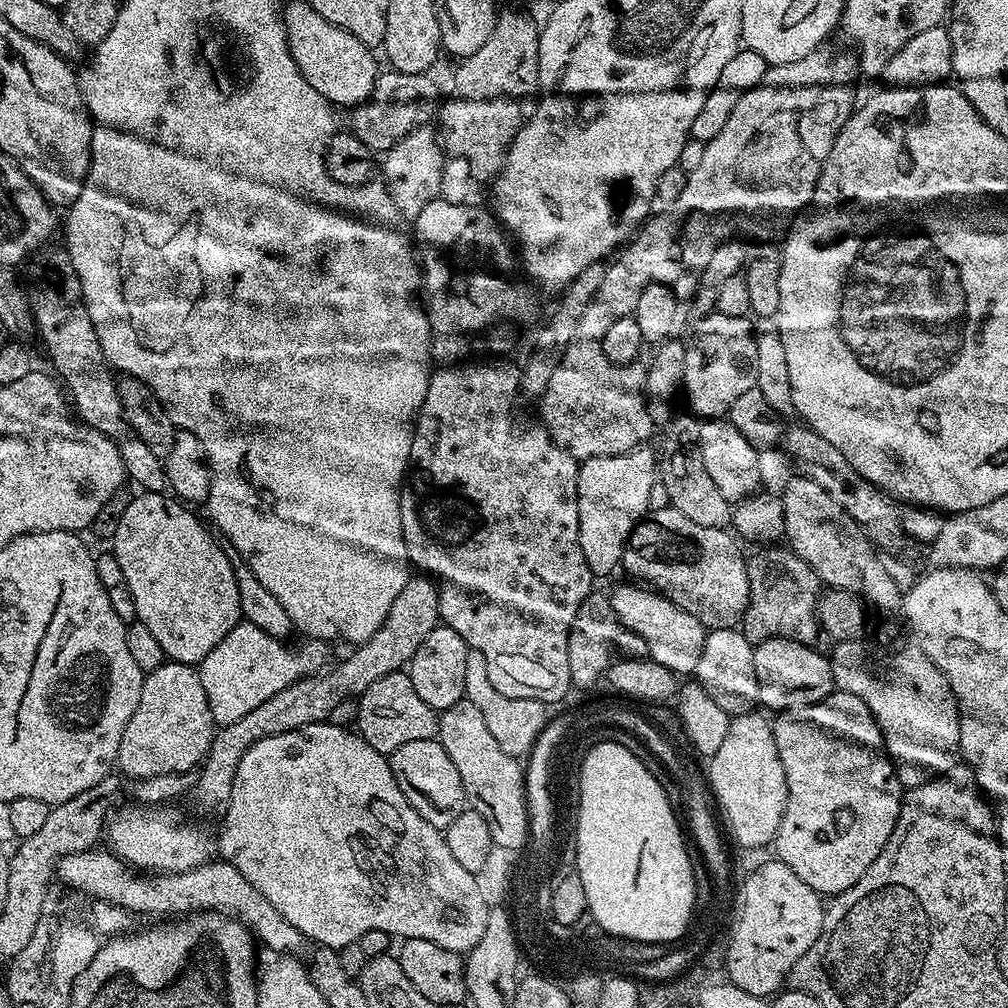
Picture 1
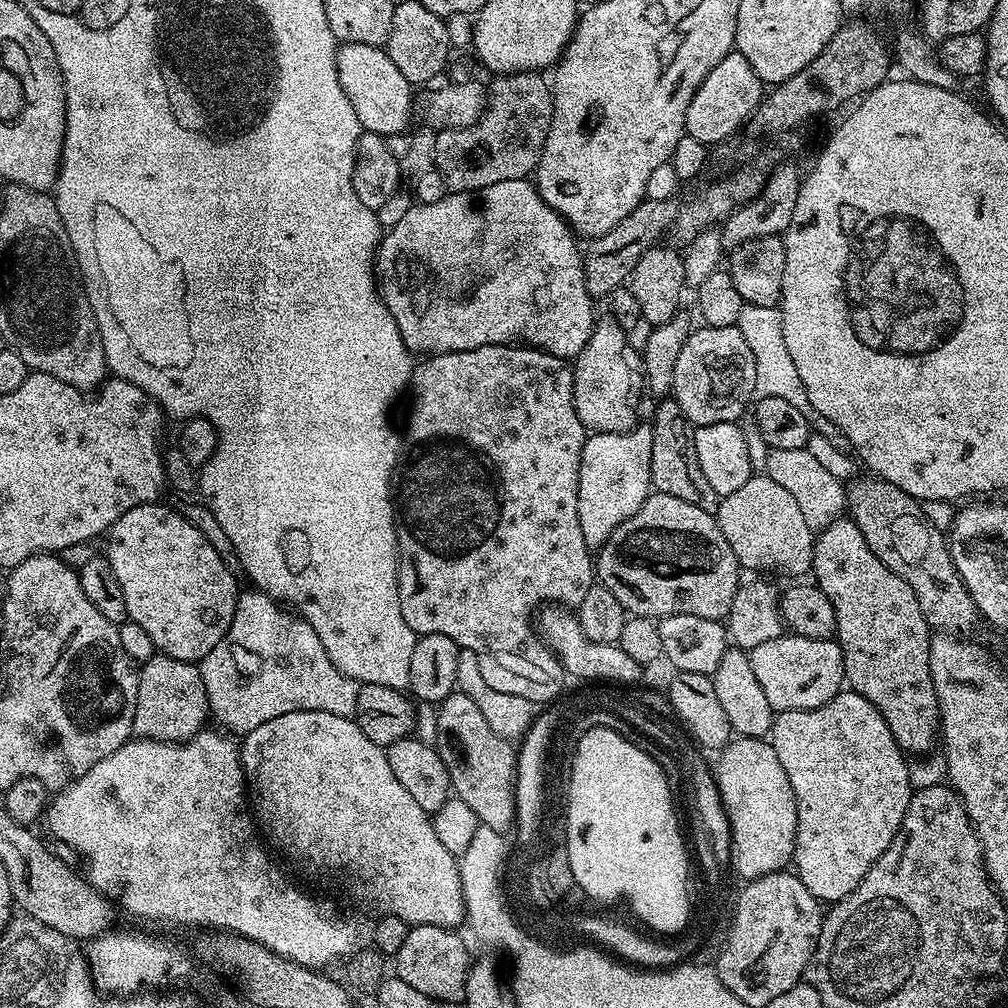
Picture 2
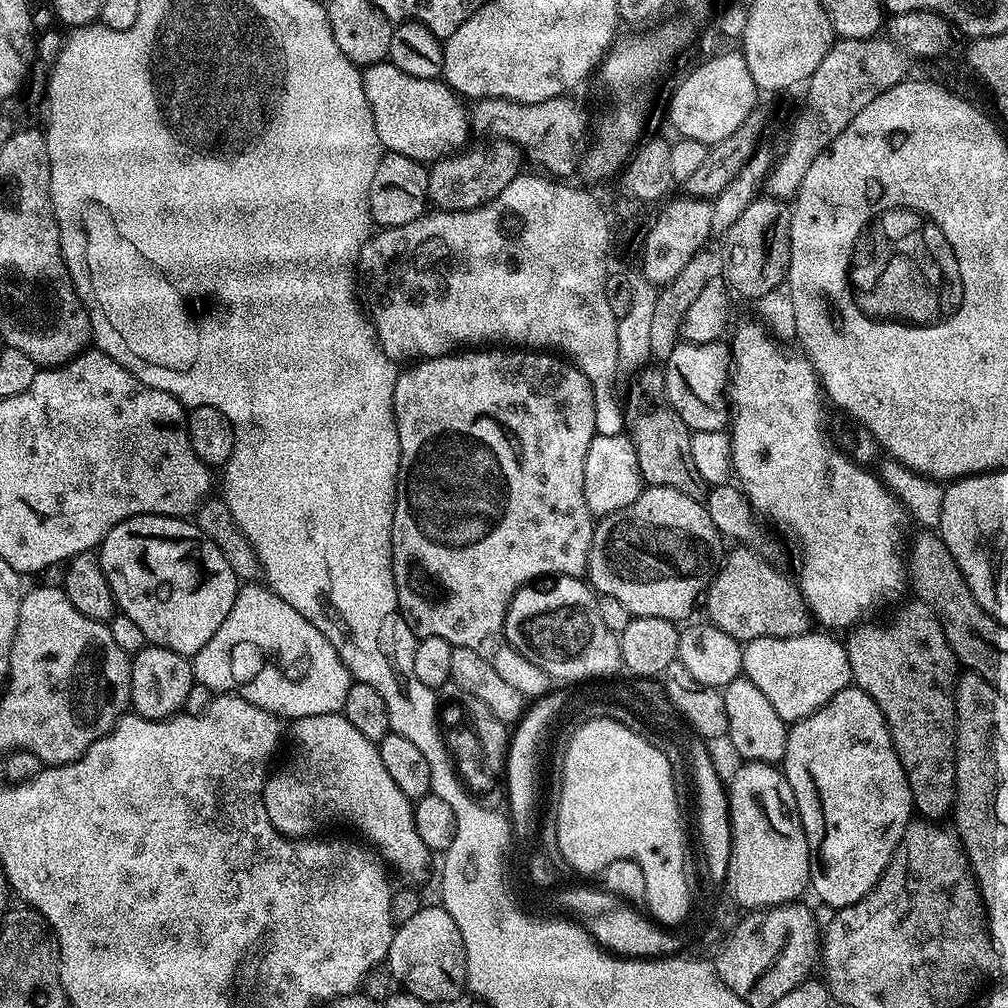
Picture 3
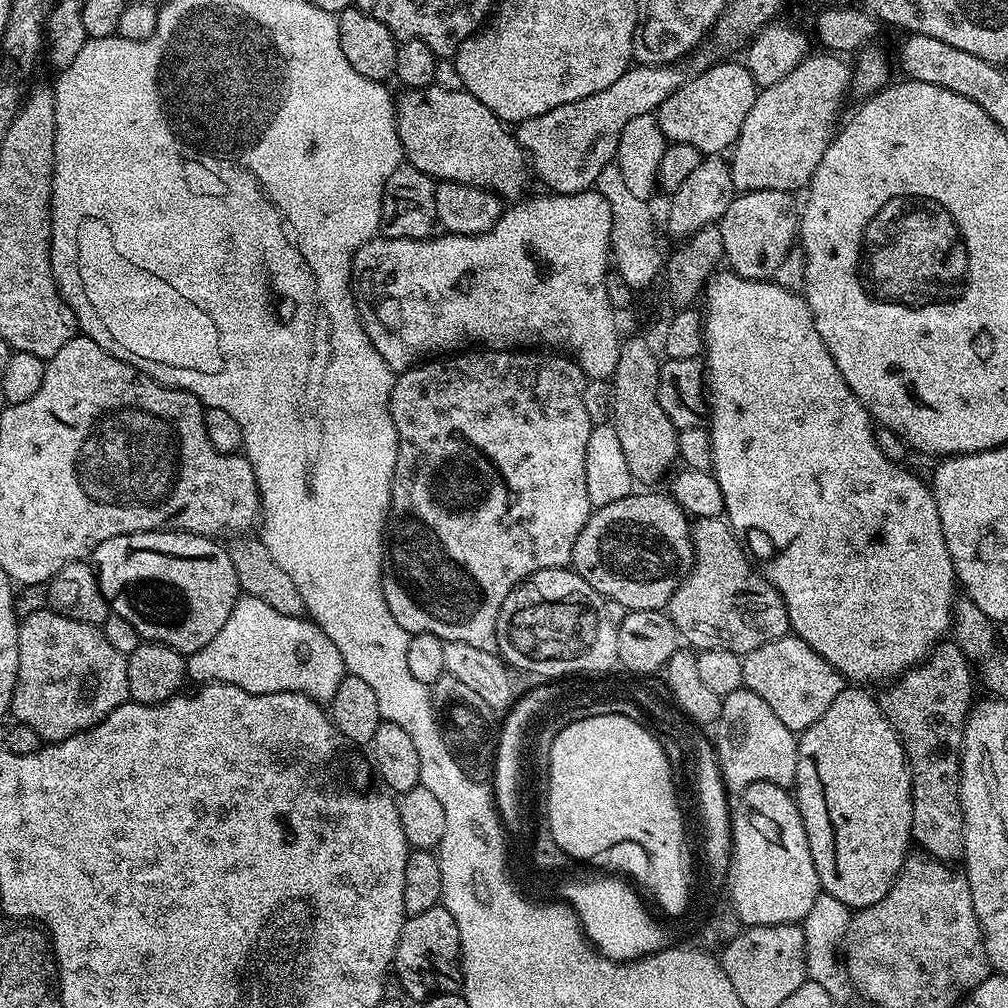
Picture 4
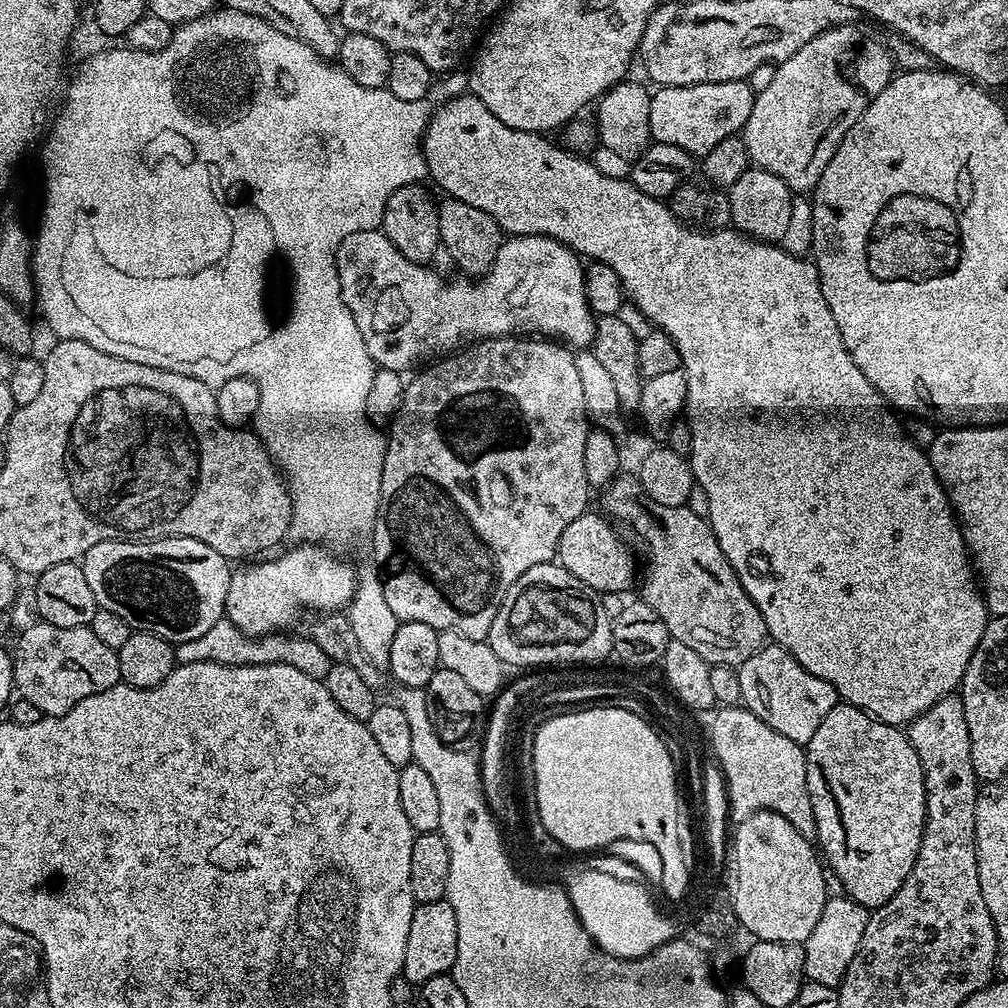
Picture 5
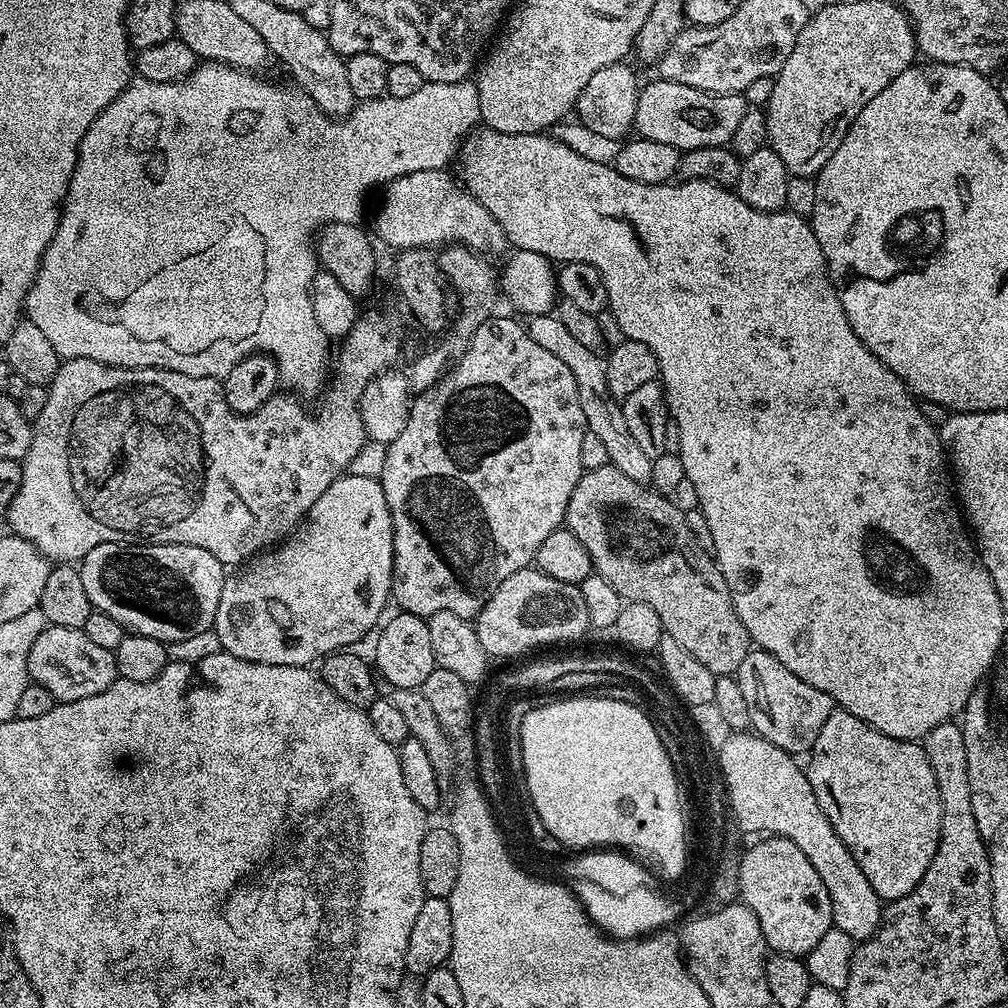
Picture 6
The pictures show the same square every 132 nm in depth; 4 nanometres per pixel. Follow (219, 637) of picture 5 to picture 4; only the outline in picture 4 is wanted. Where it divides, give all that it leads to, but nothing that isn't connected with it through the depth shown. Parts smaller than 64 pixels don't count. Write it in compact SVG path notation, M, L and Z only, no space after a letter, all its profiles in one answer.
M241 595L236 601L234 610L230 610L230 618L226 618L226 626L202 646L202 650L191 653L186 660L186 676L189 681L197 680L197 685L229 684L238 686L250 694L274 694L275 692L301 692L317 702L330 702L334 694L338 694L338 686L346 674L342 654L338 654L338 646L326 638L326 634L313 624L311 619L301 616L281 614L274 606L266 606L262 598Z

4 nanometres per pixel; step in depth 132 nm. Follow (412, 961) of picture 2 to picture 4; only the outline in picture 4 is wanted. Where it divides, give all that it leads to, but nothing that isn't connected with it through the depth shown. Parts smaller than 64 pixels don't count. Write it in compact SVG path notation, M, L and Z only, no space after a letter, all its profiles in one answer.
M437 906L405 919L396 947L394 974L398 982L402 982L402 990L409 1001L427 1002L433 996L461 991L464 974L460 971L458 922L454 922L450 910Z

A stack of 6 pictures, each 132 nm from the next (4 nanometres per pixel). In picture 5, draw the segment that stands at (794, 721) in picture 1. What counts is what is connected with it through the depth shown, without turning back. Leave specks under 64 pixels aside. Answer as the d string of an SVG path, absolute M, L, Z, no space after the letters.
M837 702L830 714L822 718L822 726L818 726L814 738L804 748L804 757L810 806L814 806L816 840L831 875L833 872L844 887L841 888L843 895L869 910L880 908L906 882L906 874L910 874L922 842L926 786L922 762L918 762L914 746L910 746L907 735L897 725L876 720L852 704Z

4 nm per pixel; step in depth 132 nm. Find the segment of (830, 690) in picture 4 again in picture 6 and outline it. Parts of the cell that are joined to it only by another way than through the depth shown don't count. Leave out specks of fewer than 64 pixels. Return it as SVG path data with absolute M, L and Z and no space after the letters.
M759 650L748 651L746 658L742 658L742 666L734 675L738 686L742 686L752 719L751 727L756 735L793 754L811 753L826 718L830 718L834 711L830 694L810 686L810 682L802 682L802 678L786 670L786 666L782 666L774 654Z

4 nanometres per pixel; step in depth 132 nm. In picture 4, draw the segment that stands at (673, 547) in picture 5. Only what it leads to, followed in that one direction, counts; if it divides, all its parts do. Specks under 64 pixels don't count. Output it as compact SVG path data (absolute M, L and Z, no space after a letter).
M697 519L692 524L692 541L696 562L688 579L670 598L666 611L677 632L693 649L722 647L747 654L789 635L788 608L782 594L758 570L740 537L728 527L727 519Z

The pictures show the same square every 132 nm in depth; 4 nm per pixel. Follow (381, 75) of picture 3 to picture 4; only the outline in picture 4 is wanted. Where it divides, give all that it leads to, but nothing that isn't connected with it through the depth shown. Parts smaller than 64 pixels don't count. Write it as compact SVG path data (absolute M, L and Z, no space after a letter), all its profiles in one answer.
M440 87L409 88L401 91L401 96L395 97L396 129L400 144L404 147L404 160L431 176L436 182L453 180L486 188L501 198L523 197L528 176L530 180L530 165L515 135L506 127L505 121L499 120L489 108L482 106L482 102L478 102L478 98L474 98L469 92L459 87L456 87L457 89Z

